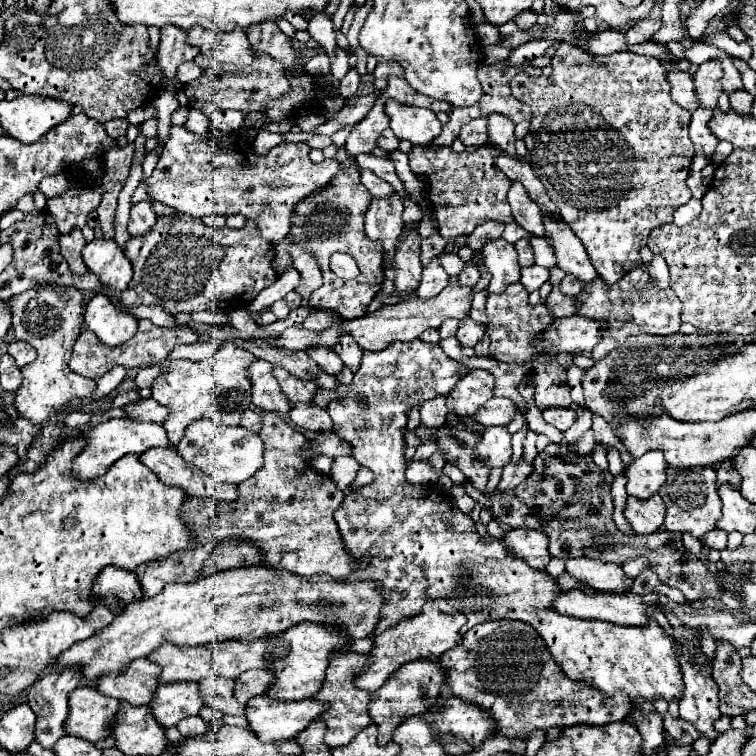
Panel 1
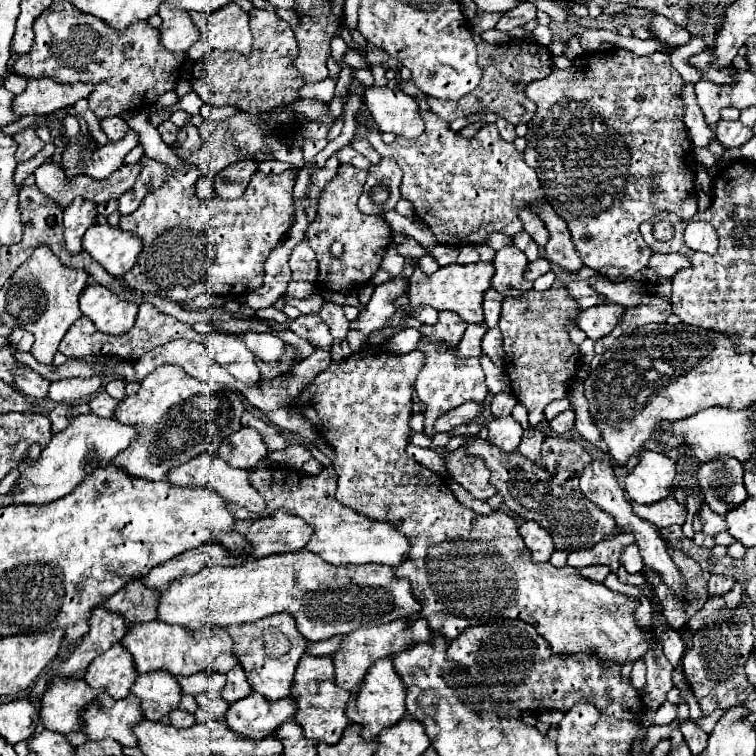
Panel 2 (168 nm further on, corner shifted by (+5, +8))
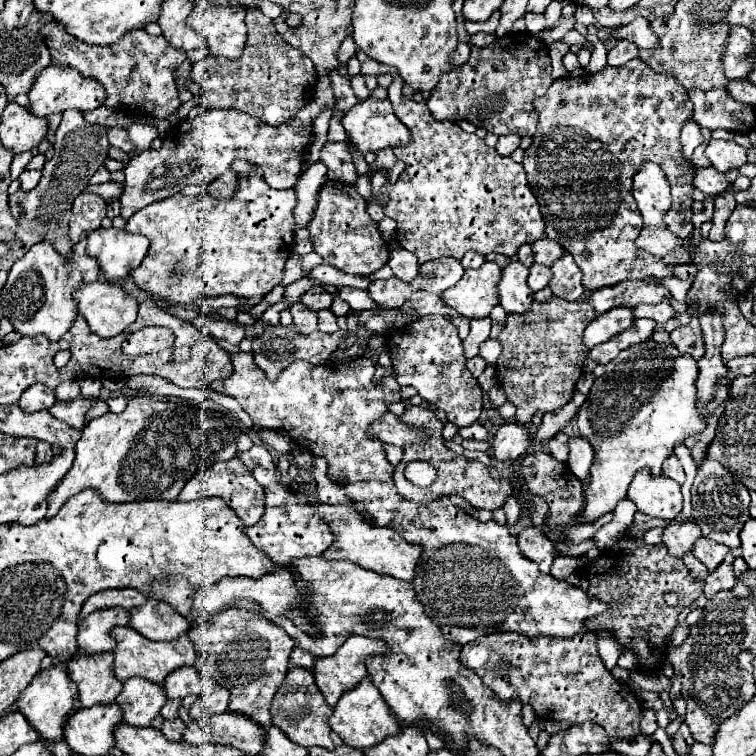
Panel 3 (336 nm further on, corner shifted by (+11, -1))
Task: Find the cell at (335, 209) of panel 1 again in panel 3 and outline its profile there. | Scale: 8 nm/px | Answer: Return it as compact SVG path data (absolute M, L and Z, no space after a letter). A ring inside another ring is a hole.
M328 182L322 186L318 194L318 206L306 228L312 236L314 252L324 258L324 264L330 264L342 272L378 272L388 262L388 246L382 240L376 222L366 212L366 200L352 184Z

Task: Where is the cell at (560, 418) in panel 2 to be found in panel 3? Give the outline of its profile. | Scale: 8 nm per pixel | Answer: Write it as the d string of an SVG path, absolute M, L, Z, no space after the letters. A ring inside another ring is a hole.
M558 432L550 442L548 442L548 450L550 450L550 456L562 464L566 464L568 460L568 440L570 436L564 434L564 432Z

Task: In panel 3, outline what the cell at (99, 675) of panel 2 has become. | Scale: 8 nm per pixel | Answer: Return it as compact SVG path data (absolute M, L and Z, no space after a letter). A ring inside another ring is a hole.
M78 650L68 662L68 676L78 686L78 700L84 708L110 704L122 690L122 682L112 676L112 652L86 654Z

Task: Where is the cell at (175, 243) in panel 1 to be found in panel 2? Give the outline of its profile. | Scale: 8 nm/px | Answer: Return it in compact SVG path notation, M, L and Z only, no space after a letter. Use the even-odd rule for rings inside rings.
M146 110L124 111L122 117L130 129L138 131L144 155L160 161L164 167L172 167L172 175L166 177L160 189L150 191L134 213L120 215L118 227L142 241L142 253L136 265L124 275L126 287L160 295L176 303L188 301L200 293L240 299L258 289L262 285L266 255L290 229L290 211L294 211L294 179L290 179L290 173L252 175L246 193L234 201L224 201L220 197L200 201L194 193L200 169L184 163L172 153L150 123Z

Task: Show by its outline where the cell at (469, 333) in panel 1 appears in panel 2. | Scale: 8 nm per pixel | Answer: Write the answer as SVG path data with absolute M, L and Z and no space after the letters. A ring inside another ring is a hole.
M442 311L434 325L424 325L420 329L422 339L418 341L418 349L422 349L426 353L426 363L416 379L416 393L418 393L418 399L426 405L424 433L428 439L432 439L436 435L434 421L442 413L446 413L466 401L486 401L488 387L484 383L484 371L482 371L479 357L460 359L450 350L450 347L458 345L464 331L466 331L466 323L462 323L462 319L458 319L458 315L454 315L450 311Z

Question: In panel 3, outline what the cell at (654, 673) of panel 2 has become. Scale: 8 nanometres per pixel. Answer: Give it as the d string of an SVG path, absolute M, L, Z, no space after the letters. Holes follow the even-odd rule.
M644 710L644 712L642 712L640 730L642 730L642 734L646 734L646 736L650 736L650 734L654 734L654 732L658 730L658 724L656 724L656 716L654 716L654 714L656 714L654 710Z

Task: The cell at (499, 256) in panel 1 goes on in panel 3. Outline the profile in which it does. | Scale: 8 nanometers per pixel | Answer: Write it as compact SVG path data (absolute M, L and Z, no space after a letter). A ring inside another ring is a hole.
M510 262L504 268L504 276L498 284L498 290L500 306L508 314L524 314L530 310L530 304L534 302L534 292L526 284L528 274L530 268L526 268L522 262Z

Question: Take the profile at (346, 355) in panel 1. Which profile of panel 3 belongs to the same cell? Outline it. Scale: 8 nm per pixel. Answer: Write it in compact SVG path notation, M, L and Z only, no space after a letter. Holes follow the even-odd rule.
M320 310L318 312L318 330L320 332L326 332L326 334L332 334L339 330L338 324L336 324L336 316L332 314L332 310Z

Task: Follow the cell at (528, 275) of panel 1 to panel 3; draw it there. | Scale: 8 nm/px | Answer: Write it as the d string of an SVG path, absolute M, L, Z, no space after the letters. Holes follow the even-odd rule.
M534 264L534 266L530 268L528 286L530 286L534 292L538 292L538 290L542 290L542 288L546 288L546 286L548 286L550 278L552 278L552 272L550 272L550 268L548 268L548 266Z

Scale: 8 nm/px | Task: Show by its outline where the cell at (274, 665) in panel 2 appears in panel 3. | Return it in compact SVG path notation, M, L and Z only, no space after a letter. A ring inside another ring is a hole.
M236 608L220 612L220 616L216 616L212 624L196 624L188 632L188 636L198 652L196 668L200 676L212 676L218 686L224 686L230 692L228 712L248 716L258 726L268 730L272 726L270 702L290 666L290 652L294 648L294 640L280 626L266 620L264 616L240 612Z

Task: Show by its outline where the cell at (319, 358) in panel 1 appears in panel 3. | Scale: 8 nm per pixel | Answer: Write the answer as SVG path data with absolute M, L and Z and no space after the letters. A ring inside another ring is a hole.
M300 300L290 306L290 312L292 312L292 316L294 316L296 328L298 328L302 334L312 334L312 332L318 330L318 328L316 328L316 322L318 322L316 312L310 310L308 306L304 306Z

